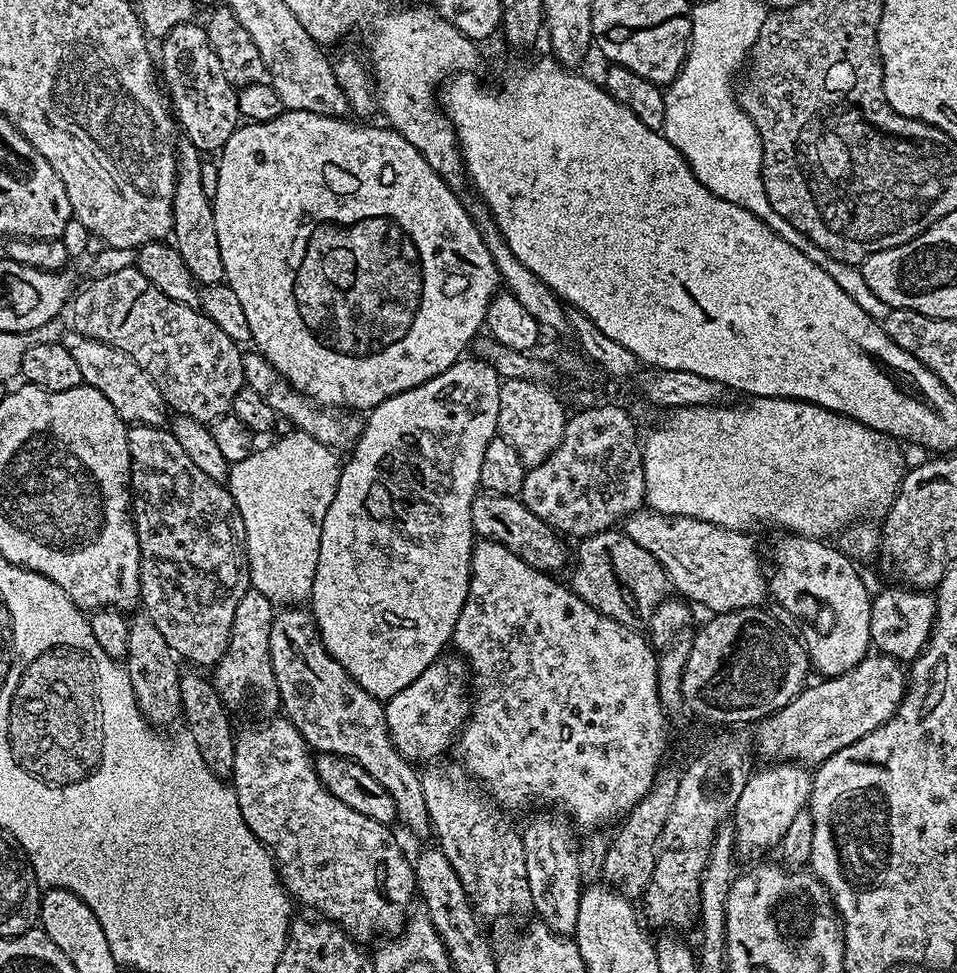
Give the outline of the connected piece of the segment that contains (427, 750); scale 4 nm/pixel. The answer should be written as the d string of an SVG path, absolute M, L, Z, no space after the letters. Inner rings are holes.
M441 654L406 690L394 694L384 704L384 717L392 745L404 760L432 762L435 756L449 751L464 721L470 715L470 673L459 655Z

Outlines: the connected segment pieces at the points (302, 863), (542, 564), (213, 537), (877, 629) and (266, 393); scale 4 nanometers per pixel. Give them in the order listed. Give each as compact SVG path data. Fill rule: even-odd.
M268 718L257 724L260 724L257 728L239 729L235 733L234 766L230 783L238 798L238 810L242 810L242 818L246 818L246 826L250 826L250 830L264 843L265 848L271 851L272 859L276 862L276 871L280 873L280 883L288 891L289 897L297 905L309 904L310 907L317 908L320 911L317 913L323 919L332 921L333 924L344 929L349 936L360 942L370 939L375 932L399 933L400 929L404 927L406 913L409 911L408 903L411 902L412 896L414 900L417 895L416 869L413 861L407 860L403 850L396 845L396 840L392 837L391 832L393 829L382 822L374 822L374 818L366 818L366 814L358 814L358 810L350 810L350 806L346 806L346 802L338 802L338 798L334 798L334 794L330 794L330 790L326 790L322 786L313 757L310 755L308 743L304 741L302 734L288 719Z
M481 491L474 498L470 518L473 533L479 539L493 540L506 546L506 550L518 554L522 562L526 562L531 568L537 568L539 572L556 574L559 573L559 568L569 567L570 548L564 545L567 543L549 524L542 522L538 514L530 514L527 506L517 497L499 496L493 492Z
M131 425L128 449L132 463L130 507L140 551L140 604L148 611L147 619L158 626L158 634L166 638L181 661L189 660L192 666L215 666L230 642L238 602L242 602L252 582L248 573L246 526L236 499L221 481L206 478L190 462L186 450L182 450L178 438L167 427Z
M895 586L872 596L870 610L871 647L877 653L911 662L924 651L936 623L936 597L924 590Z
M249 350L245 351L243 355L242 370L245 385L258 390L258 394L262 394L262 398L266 398L266 402L270 402L270 406L276 411L279 419L288 421L293 429L310 434L310 438L318 438L318 442L322 442L330 449L350 450L355 446L364 429L364 420L356 417L359 415L355 411L321 406L312 397L305 396L304 393L291 387L287 378L278 370L274 370L274 366L270 366L270 362L266 362L266 358L259 352Z

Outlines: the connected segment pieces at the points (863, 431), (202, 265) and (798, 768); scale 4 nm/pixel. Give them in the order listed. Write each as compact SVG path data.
M753 396L745 408L728 408L729 406L709 406L707 408L674 408L667 413L665 420L642 440L644 453L644 498L647 507L663 516L693 516L716 524L719 528L731 528L733 532L747 533L748 528L759 524L769 524L772 528L782 529L785 533L813 538L832 538L843 532L849 525L863 521L865 518L879 517L892 507L892 499L900 488L902 467L884 449L885 441L872 429L849 416L841 416L817 404L805 400L791 400L785 396Z
M181 143L176 149L176 185L174 186L174 206L172 207L171 239L178 254L182 254L182 262L190 270L193 281L197 285L218 284L224 280L224 267L222 266L222 250L218 250L218 230L214 230L214 210L212 198L207 197L201 185L202 154L193 144Z
M772 762L761 772L753 771L749 775L746 786L742 790L742 798L738 798L734 809L734 827L736 830L736 842L741 849L752 852L755 848L768 848L779 845L780 839L786 834L790 822L799 812L805 811L808 803L808 795L812 793L812 776L807 767L796 762Z

